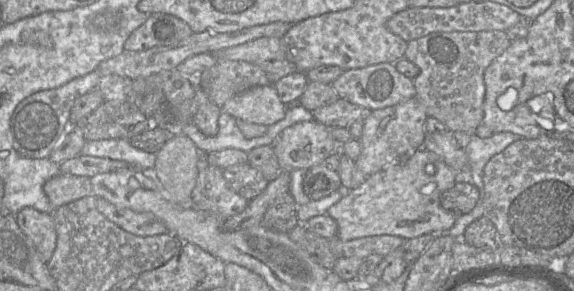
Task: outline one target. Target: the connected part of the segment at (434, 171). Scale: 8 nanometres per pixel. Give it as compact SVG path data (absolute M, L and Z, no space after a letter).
M424 147L410 155L410 167L409 163L401 163L400 160L385 166L357 187L346 190L344 196L328 209L327 215L338 226L337 238L350 241L369 236L394 235L408 240L427 233L447 233L458 215L444 209L440 197L454 186L457 172L440 156Z

